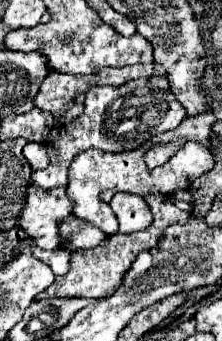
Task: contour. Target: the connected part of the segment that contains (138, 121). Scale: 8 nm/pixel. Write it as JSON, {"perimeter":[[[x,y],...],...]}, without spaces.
{"perimeter":[[[150,76],[130,80],[118,88],[114,86],[94,86],[86,92],[84,112],[78,120],[62,126],[58,140],[48,144],[50,166],[46,170],[36,170],[32,174],[32,184],[38,188],[54,188],[68,184],[68,166],[78,152],[88,148],[102,148],[108,152],[122,152],[138,148],[154,134],[174,130],[186,118],[186,108],[170,92],[166,76]]]}

